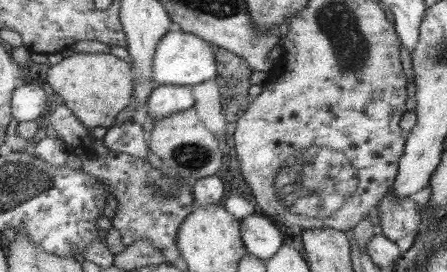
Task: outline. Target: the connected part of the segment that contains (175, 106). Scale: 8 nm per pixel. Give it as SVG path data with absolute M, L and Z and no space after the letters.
M162 84L150 94L147 110L154 121L162 120L170 114L188 110L195 105L193 86L178 86L178 84Z

